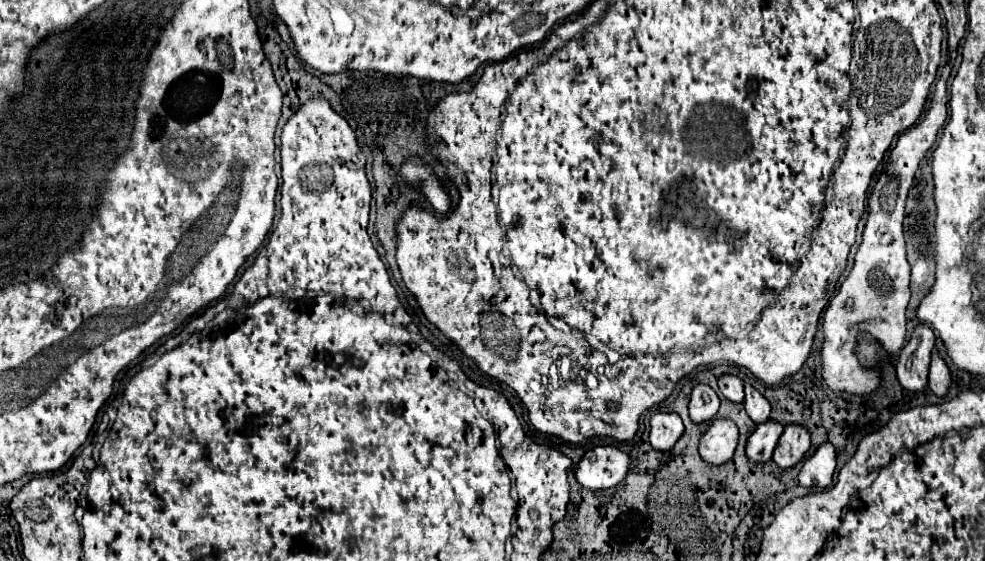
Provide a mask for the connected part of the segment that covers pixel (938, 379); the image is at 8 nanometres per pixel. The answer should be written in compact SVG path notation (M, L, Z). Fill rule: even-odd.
M934 349L932 353L932 363L930 363L930 375L928 375L928 387L936 393L936 395L946 395L950 385L950 369L946 365L946 361L938 355L938 351Z

